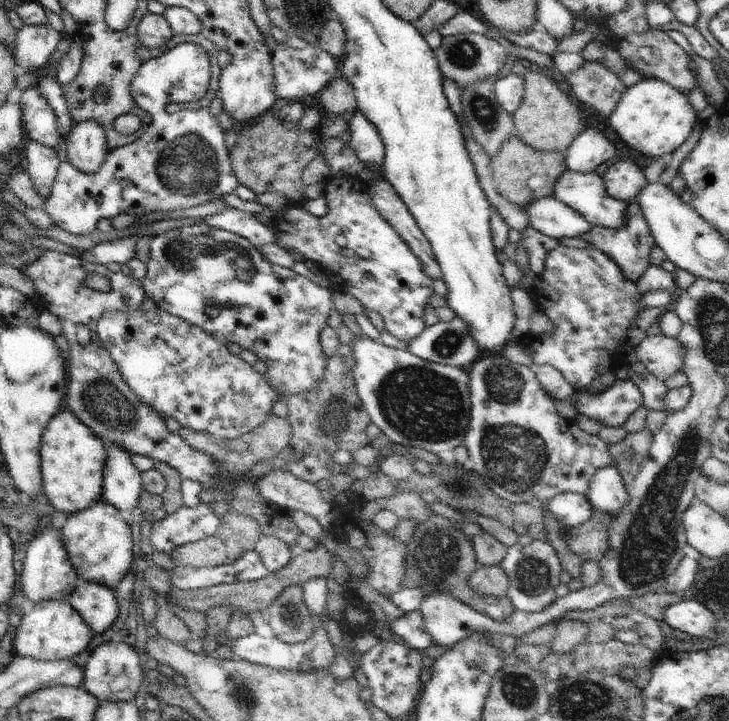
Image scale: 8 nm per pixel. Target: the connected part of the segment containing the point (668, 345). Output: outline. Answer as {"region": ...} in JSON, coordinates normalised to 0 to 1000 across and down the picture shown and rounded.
{"region":[[[904,465],[886,466],[870,481],[877,502],[894,521],[912,528],[938,508],[938,480],[927,467]]]}

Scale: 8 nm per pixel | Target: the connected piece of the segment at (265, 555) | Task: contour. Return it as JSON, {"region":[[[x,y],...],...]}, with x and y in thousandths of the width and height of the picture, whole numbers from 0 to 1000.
{"region":[[[357,742],[355,750],[348,760],[357,770],[365,791],[370,796],[387,791],[398,777],[406,770],[407,764],[398,760],[392,752],[379,746],[379,743]]]}

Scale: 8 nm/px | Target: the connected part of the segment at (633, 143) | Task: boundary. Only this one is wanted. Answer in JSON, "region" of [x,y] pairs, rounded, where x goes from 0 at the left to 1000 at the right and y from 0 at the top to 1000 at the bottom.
{"region":[[[879,110],[860,122],[834,164],[837,175],[870,208],[904,221],[938,200],[952,179],[955,154],[944,133],[900,110]]]}

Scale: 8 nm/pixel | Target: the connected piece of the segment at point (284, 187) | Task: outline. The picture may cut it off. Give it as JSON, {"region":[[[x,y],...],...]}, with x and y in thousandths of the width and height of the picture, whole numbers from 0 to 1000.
{"region":[[[365,154],[354,166],[329,176],[324,201],[314,211],[320,240],[332,258],[346,266],[380,266],[401,275],[407,282],[418,277],[413,244],[417,234],[440,211],[440,198],[432,183],[414,182],[410,178],[392,180],[376,154]]]}

